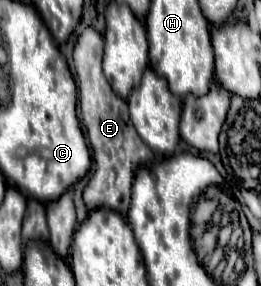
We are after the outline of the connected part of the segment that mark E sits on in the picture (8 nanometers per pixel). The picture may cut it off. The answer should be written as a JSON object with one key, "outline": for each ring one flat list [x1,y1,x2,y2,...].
{"outline":[[87,28,77,38,75,52,73,52,73,64,75,64,77,88,79,88,79,108,97,162,95,174,87,184,83,198,99,200,95,204,89,204,89,210,111,208,121,216,125,216,129,210,133,176,141,166,153,160,153,154,151,150,147,150,147,146,143,146,143,142,139,142,139,134,135,134,135,128,131,126,131,118,127,114,127,102,111,90,109,82,103,76,101,60,103,60,103,36,93,28]]}

